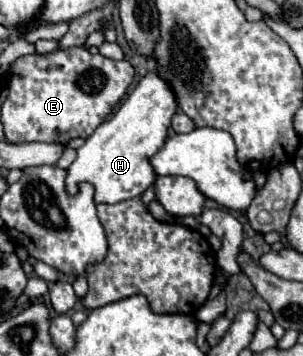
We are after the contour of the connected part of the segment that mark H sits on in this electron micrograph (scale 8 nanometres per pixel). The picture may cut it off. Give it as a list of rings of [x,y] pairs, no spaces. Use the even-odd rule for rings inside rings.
[[[150,71],[144,79],[140,79],[120,109],[78,149],[76,161],[68,167],[66,191],[74,195],[78,191],[78,183],[88,181],[96,189],[96,203],[110,205],[142,195],[156,179],[152,165],[148,165],[148,157],[158,153],[160,145],[168,139],[170,119],[176,111],[176,97],[172,97],[172,89],[168,89],[168,83],[156,71]]]

